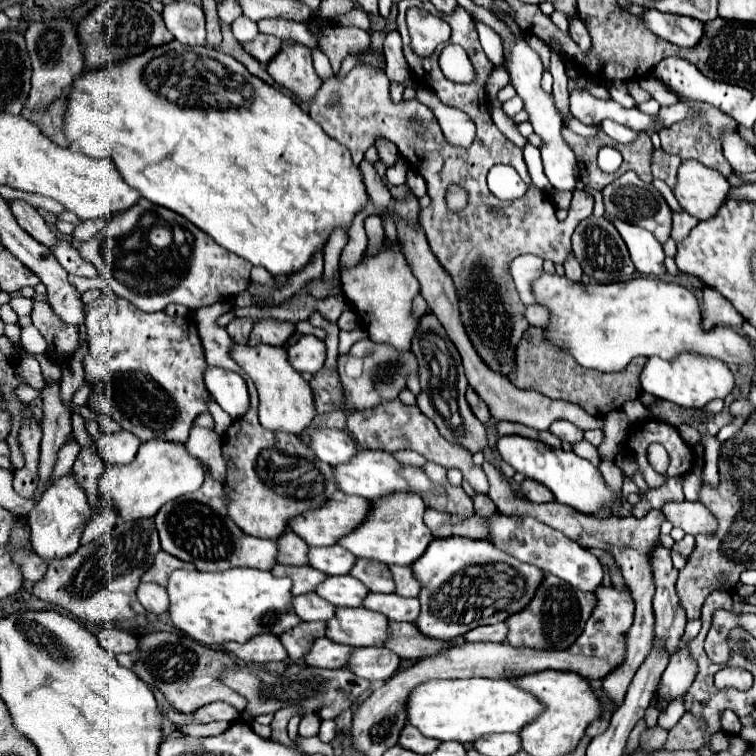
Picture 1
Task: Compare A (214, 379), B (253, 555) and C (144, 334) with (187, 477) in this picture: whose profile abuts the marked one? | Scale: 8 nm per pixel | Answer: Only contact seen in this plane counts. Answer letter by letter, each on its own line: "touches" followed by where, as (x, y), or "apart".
A: apart
B: touches (183, 494)
C: touches (163, 440)

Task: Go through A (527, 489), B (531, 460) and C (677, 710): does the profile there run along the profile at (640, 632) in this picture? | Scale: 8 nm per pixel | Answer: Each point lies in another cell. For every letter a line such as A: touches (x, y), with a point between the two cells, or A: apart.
A: touches (530, 501)
B: touches (573, 507)
C: apart

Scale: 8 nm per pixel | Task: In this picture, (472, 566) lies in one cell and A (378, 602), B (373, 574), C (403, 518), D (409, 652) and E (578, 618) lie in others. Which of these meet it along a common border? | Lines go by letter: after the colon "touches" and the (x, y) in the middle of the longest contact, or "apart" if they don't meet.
A: touches (419, 609)
B: apart
C: touches (423, 552)
D: touches (434, 638)
E: touches (528, 601)

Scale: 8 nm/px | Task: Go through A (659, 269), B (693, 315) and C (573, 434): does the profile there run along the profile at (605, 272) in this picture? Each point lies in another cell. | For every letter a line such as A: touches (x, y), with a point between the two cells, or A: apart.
A: touches (625, 245)
B: touches (610, 282)
C: apart

